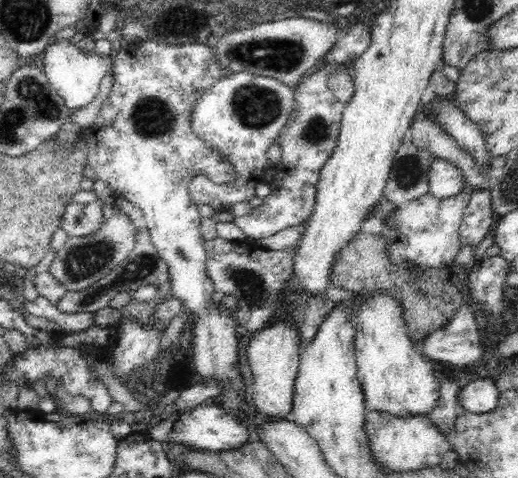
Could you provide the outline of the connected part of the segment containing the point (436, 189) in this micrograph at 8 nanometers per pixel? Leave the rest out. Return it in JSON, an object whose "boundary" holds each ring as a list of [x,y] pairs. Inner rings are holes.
{"boundary":[[[435,157],[429,170],[429,192],[435,197],[447,199],[464,189],[462,171],[450,161]]]}

